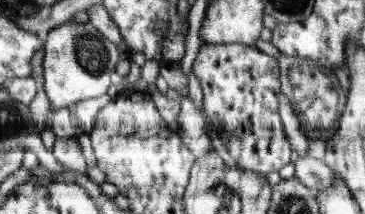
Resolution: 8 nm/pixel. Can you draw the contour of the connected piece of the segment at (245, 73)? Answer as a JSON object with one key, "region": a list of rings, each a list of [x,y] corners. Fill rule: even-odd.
{"region":[[[206,43],[191,72],[199,78],[203,110],[210,118],[212,132],[218,134],[240,167],[266,175],[290,162],[291,144],[280,122],[280,72],[272,56],[254,45]]]}

